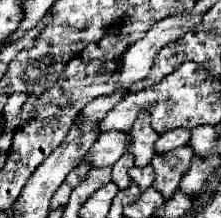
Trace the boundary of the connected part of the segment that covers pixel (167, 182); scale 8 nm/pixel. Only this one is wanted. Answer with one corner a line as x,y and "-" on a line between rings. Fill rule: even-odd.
186,145
167,153
157,154
151,161
155,169
153,187
159,189
159,193
165,199
171,199
171,195
179,187
179,179
185,171
188,171
193,156
195,156
194,151

